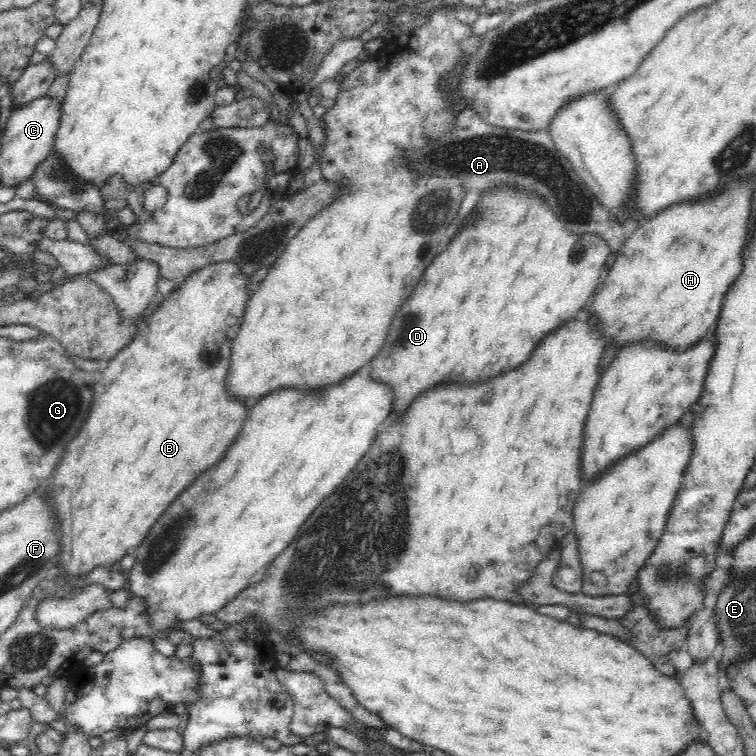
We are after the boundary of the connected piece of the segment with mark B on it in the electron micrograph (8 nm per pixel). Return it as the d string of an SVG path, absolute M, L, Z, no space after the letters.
M222 261L219 263L214 263L211 265L206 265L204 268L200 268L196 272L189 274L182 282L177 282L176 286L164 296L163 299L160 299L156 302L156 305L153 307L152 314L147 316L148 320L145 320L140 326L138 326L135 335L132 337L132 340L126 345L123 346L108 362L106 362L105 369L97 375L96 381L93 386L93 400L90 408L90 412L88 412L88 416L86 420L84 420L84 424L82 424L82 428L80 428L80 432L76 435L76 438L68 444L65 448L66 453L62 460L60 460L60 464L56 466L55 470L53 471L52 477L46 483L46 488L48 486L52 486L52 488L48 488L48 496L46 496L46 501L50 498L50 502L56 506L56 512L58 512L58 516L60 516L60 522L62 522L62 562L60 562L61 573L67 574L86 574L89 570L97 566L102 566L104 562L106 562L106 566L109 567L110 564L119 560L122 555L124 555L125 550L130 548L130 546L136 546L138 542L146 536L146 532L148 532L148 528L156 522L156 518L164 512L164 508L200 474L200 472L204 472L208 466L212 466L222 454L224 454L224 450L234 442L234 438L236 438L236 434L240 432L240 428L242 428L242 424L244 424L244 420L248 418L249 408L246 405L246 401L242 401L238 399L238 397L234 397L232 393L228 392L228 388L226 388L226 378L228 368L230 368L230 354L231 354L231 344L233 343L234 338L236 338L237 332L242 324L245 308L249 301L248 291L251 288L249 282L249 275L246 274L242 269L240 269L240 265L234 261Z

